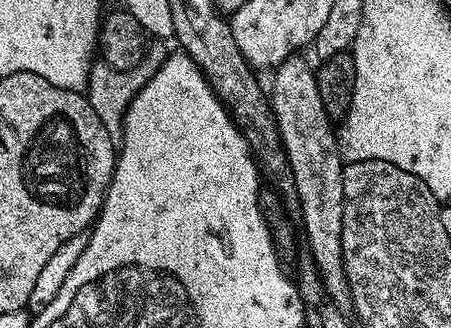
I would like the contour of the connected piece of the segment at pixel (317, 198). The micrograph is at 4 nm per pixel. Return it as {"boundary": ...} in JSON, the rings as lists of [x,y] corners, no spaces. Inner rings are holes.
{"boundary":[[[291,53],[283,59],[281,64],[273,71],[274,90],[269,95],[270,106],[277,116],[278,127],[281,130],[282,143],[286,149],[286,158],[290,174],[294,176],[294,186],[298,189],[298,198],[302,204],[302,220],[306,224],[306,238],[310,241],[312,261],[318,267],[323,278],[331,283],[341,283],[346,277],[342,267],[342,203],[344,202],[344,184],[342,183],[342,168],[344,159],[336,126],[332,123],[332,115],[325,108],[324,100],[317,87],[315,67],[310,67],[306,58],[301,58],[301,53]]]}

